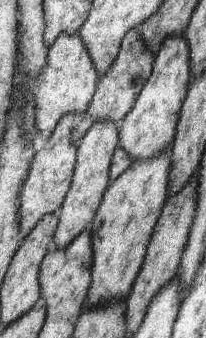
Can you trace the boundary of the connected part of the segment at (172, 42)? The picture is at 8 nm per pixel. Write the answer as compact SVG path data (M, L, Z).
M168 37L162 41L158 53L153 58L152 69L147 77L132 109L125 113L118 124L118 146L134 161L152 159L160 151L168 149L176 129L178 112L185 99L190 71L188 71L188 47L183 37Z

